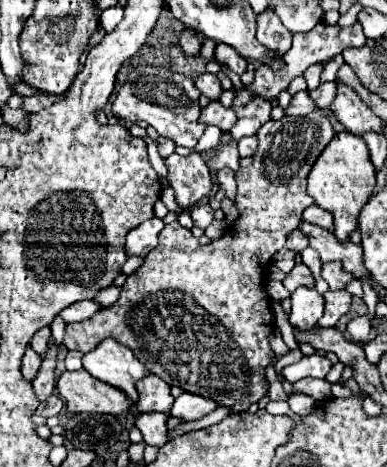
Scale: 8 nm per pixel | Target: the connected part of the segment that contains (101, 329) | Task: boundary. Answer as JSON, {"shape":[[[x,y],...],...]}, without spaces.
{"shape":[[[315,109],[305,117],[285,115],[279,121],[267,121],[257,133],[259,145],[253,153],[253,165],[235,173],[237,223],[229,225],[221,239],[209,241],[207,245],[201,245],[199,239],[195,239],[191,231],[181,227],[177,221],[167,223],[159,235],[157,247],[145,257],[143,265],[127,277],[115,305],[99,309],[85,321],[69,323],[63,345],[69,351],[89,353],[105,337],[115,337],[119,343],[131,347],[147,371],[161,377],[167,385],[177,385],[187,393],[207,397],[219,407],[227,407],[231,413],[247,411],[269,393],[265,369],[275,357],[269,345],[269,335],[273,331],[271,299],[265,291],[269,263],[271,257],[285,247],[287,235],[301,225],[301,213],[315,203],[305,191],[307,175],[333,135],[335,129],[323,109]]]}

